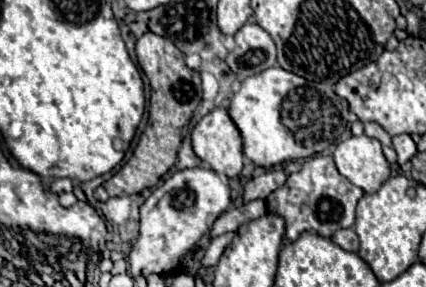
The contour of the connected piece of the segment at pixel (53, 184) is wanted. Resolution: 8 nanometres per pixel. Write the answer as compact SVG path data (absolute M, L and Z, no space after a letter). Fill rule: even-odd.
M54 179L48 183L48 189L54 193L64 193L64 191L72 191L74 181L72 179Z

